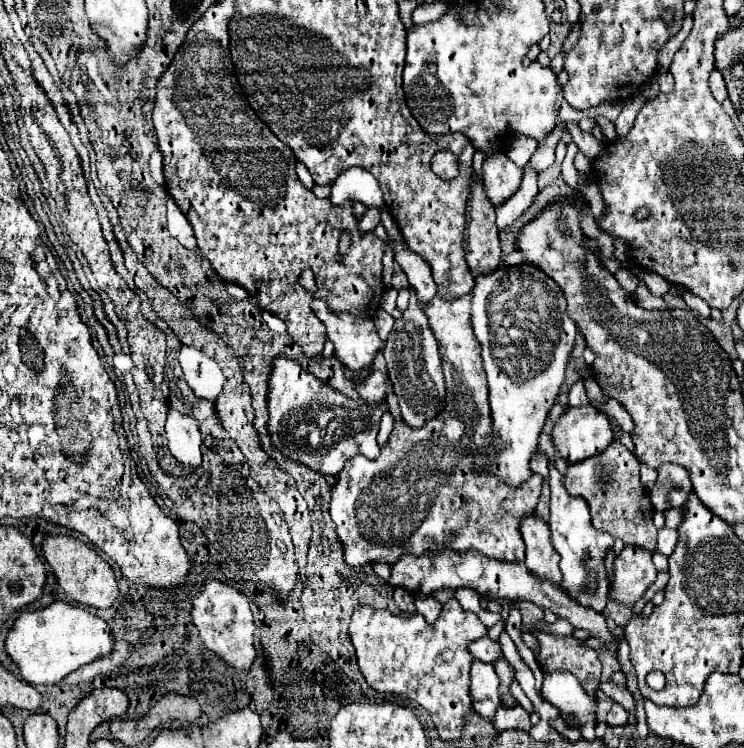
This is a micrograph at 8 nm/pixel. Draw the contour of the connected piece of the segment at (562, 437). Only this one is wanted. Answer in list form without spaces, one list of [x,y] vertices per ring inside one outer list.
[[[593,405],[567,407],[551,435],[557,451],[569,463],[593,457],[613,443],[613,431],[605,413]]]

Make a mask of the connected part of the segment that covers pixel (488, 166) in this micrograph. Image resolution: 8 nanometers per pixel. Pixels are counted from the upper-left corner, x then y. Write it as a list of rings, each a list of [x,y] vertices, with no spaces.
[[[503,153],[487,155],[483,163],[483,185],[489,201],[493,201],[495,207],[507,201],[519,189],[521,177],[523,171],[507,155]]]

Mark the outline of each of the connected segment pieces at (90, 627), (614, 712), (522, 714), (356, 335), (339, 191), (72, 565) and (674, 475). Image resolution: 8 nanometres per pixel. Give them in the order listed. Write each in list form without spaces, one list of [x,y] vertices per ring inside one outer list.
[[[55,601],[55,603],[35,609],[35,611],[21,611],[5,639],[7,655],[17,663],[21,677],[31,685],[55,685],[65,675],[79,669],[81,665],[107,655],[111,651],[111,647],[113,647],[113,635],[111,635],[111,629],[107,627],[107,623],[101,617],[91,615],[85,607],[65,603],[65,601]]]
[[[613,703],[609,715],[607,715],[607,723],[609,725],[627,725],[629,721],[629,713],[619,705],[619,703]]]
[[[501,705],[497,709],[497,713],[495,713],[493,725],[495,725],[497,731],[505,731],[505,729],[529,731],[532,727],[530,713],[520,705],[513,705],[513,707]]]
[[[323,299],[313,301],[313,311],[327,327],[327,337],[335,345],[335,357],[349,367],[353,373],[361,373],[371,367],[375,353],[381,349],[383,341],[375,331],[375,323],[370,318],[337,315]]]
[[[349,167],[331,185],[333,205],[343,205],[349,201],[361,201],[367,207],[383,207],[383,197],[377,179],[359,167]]]
[[[43,535],[43,557],[51,565],[61,589],[77,603],[109,609],[117,599],[117,579],[111,565],[87,543],[69,535]]]
[[[663,463],[657,469],[657,481],[649,491],[649,499],[657,511],[669,507],[681,507],[691,491],[691,481],[687,469],[675,463]]]

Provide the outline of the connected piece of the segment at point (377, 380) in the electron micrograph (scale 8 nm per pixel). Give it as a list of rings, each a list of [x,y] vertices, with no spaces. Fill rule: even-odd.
[[[373,369],[371,375],[361,385],[357,385],[359,395],[369,403],[381,403],[387,397],[387,389],[389,389],[389,377],[385,371],[379,369]]]

